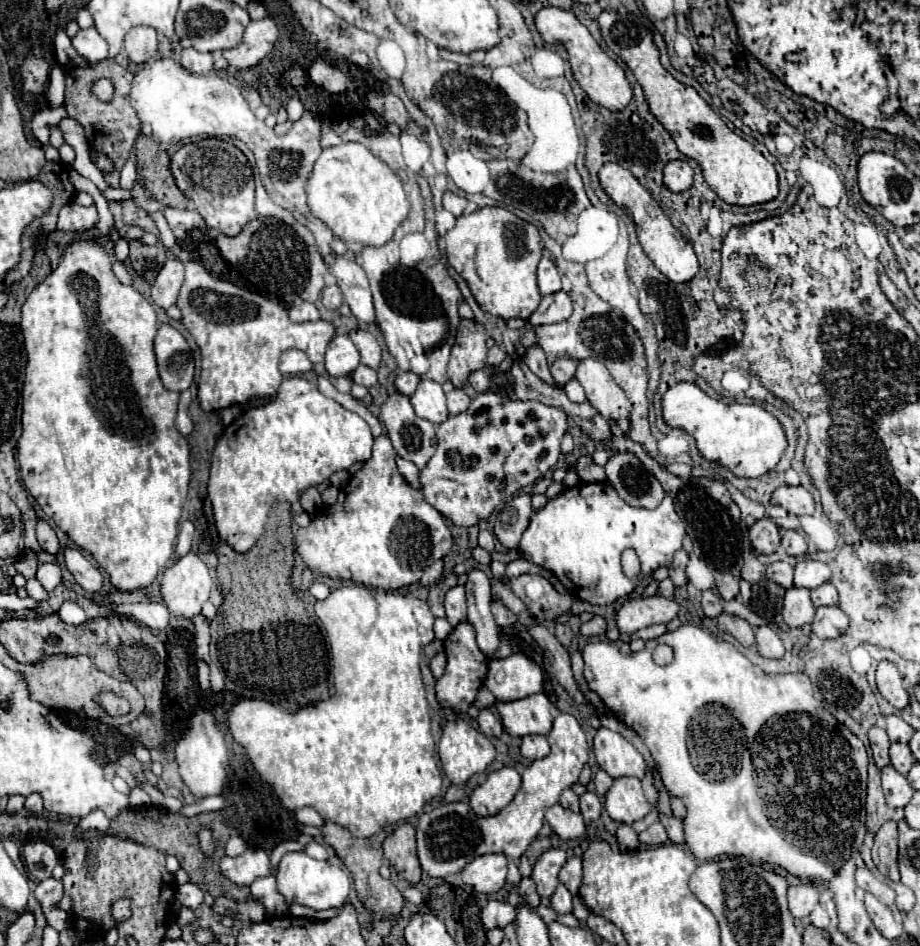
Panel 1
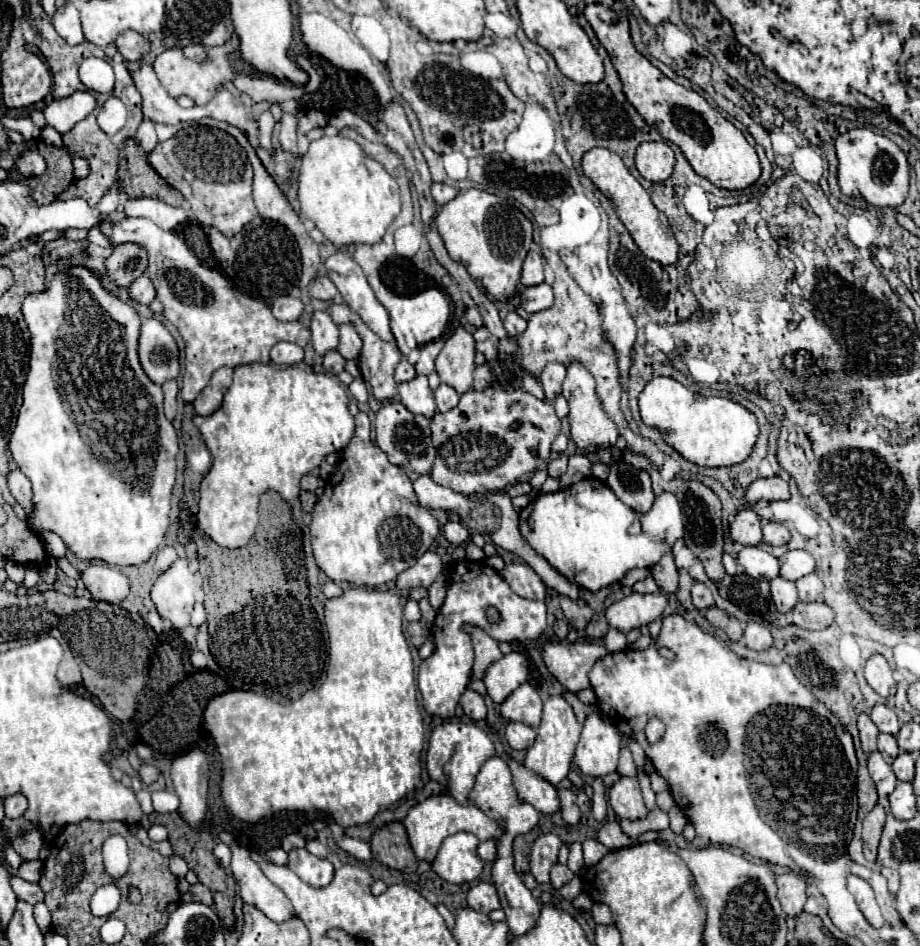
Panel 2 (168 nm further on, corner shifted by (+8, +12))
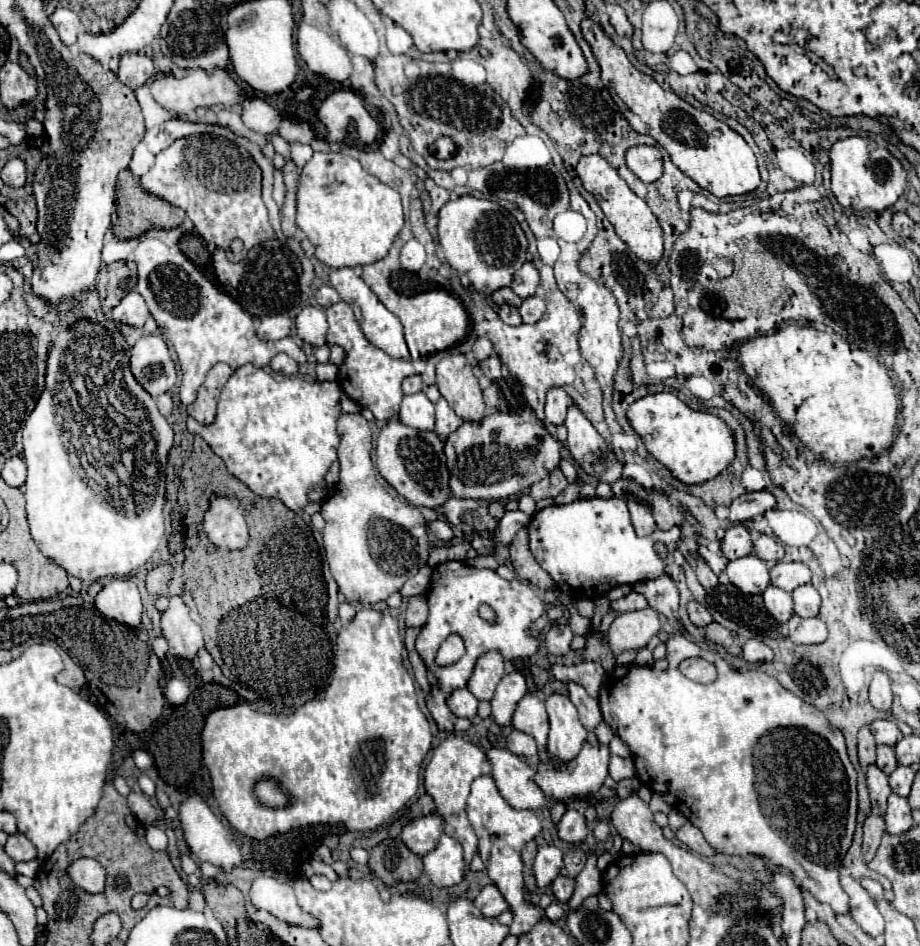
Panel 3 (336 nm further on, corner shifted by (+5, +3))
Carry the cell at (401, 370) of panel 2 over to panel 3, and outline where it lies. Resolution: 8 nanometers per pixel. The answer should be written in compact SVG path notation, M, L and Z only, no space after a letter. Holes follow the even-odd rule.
M416 374L416 376L410 376L410 378L406 378L404 382L402 382L402 390L404 390L404 394L416 394L416 392L422 392L426 386L424 386L424 382L422 382L422 378Z

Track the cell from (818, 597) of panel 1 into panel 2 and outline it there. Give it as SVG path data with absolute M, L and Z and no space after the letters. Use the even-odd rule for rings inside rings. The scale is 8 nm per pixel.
M815 573L801 577L799 581L795 581L795 585L801 601L817 601L823 595L823 581Z

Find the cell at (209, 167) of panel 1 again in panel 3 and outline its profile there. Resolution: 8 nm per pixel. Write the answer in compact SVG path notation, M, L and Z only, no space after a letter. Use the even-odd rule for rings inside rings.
M196 134L174 140L166 150L156 154L156 164L140 176L138 184L148 194L182 208L194 222L196 234L204 242L214 242L222 248L230 262L242 262L252 246L276 236L262 202L262 174L258 164L244 148L222 136ZM234 238L244 242L240 254L230 252Z

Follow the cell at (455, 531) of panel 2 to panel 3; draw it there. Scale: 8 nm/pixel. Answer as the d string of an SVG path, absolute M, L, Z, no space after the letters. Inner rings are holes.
M432 520L430 524L430 530L432 530L432 534L438 538L438 540L442 540L442 542L450 542L452 540L452 528L444 522L444 520Z

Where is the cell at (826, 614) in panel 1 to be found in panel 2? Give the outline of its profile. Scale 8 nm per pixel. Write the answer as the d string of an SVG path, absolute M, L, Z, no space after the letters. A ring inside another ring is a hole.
M825 601L797 603L793 609L793 623L803 629L825 629L833 623L835 611Z

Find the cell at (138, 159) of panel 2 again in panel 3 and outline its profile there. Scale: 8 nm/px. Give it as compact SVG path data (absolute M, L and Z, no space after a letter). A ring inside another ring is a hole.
M122 170L118 174L118 182L116 182L116 214L118 214L116 224L118 224L120 230L112 230L112 232L120 240L130 240L130 238L142 236L150 228L176 228L186 218L184 210L178 210L176 206L170 206L168 202L162 202L160 198L154 198L152 194L146 194L138 186L138 178L130 170Z

